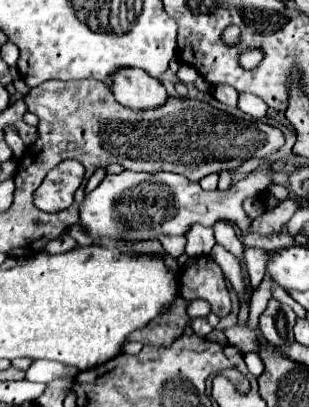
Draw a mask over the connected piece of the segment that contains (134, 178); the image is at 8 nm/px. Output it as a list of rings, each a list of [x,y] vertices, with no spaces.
[[[257,169],[249,173],[239,183],[233,183],[227,191],[215,189],[205,191],[199,183],[177,175],[177,173],[135,173],[121,171],[117,175],[105,175],[95,191],[91,191],[81,205],[79,223],[89,231],[95,243],[107,241],[141,241],[153,239],[157,235],[183,235],[191,225],[199,223],[211,227],[219,219],[229,219],[239,227],[239,237],[249,233],[251,219],[243,210],[242,203],[249,195],[259,195],[267,185],[271,185],[271,175]]]

